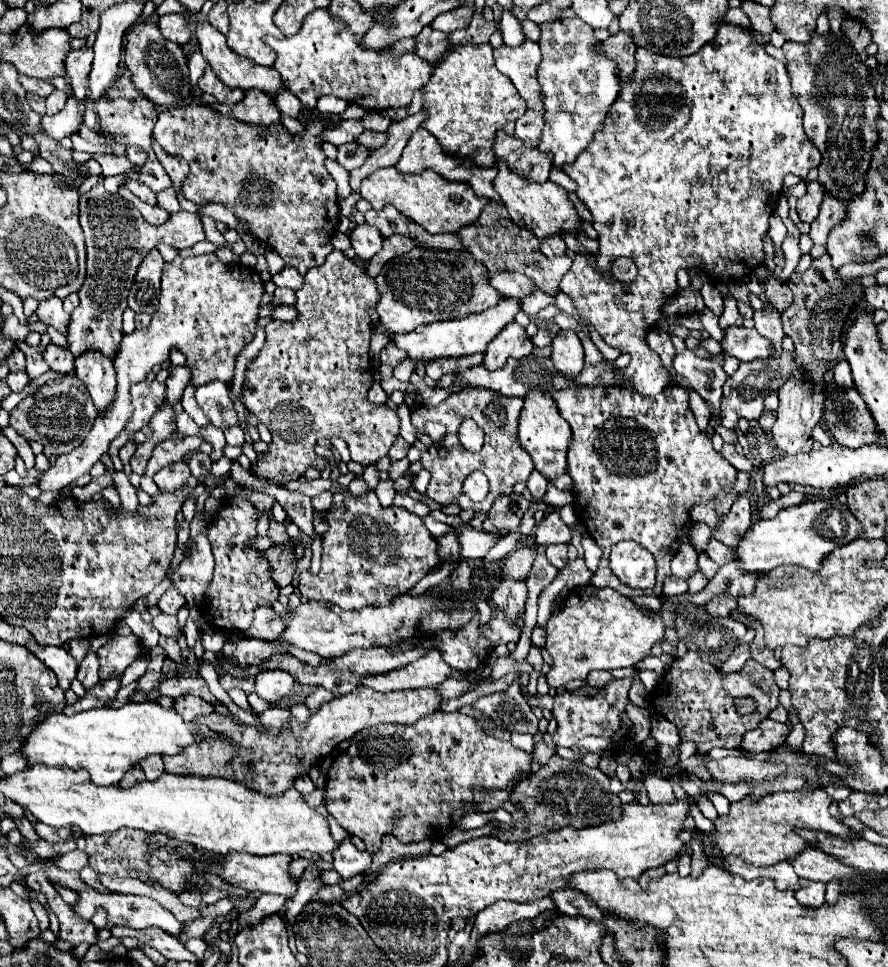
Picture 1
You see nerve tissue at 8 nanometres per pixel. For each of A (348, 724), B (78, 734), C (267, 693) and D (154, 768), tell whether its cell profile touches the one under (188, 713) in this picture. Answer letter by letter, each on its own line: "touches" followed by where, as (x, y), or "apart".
A: touches (203, 714)
B: touches (181, 715)
C: apart
D: apart

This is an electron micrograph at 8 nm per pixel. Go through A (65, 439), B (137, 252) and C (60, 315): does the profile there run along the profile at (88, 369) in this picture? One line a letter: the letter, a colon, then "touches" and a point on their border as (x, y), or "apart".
A: touches (87, 392)
B: touches (99, 354)
C: apart

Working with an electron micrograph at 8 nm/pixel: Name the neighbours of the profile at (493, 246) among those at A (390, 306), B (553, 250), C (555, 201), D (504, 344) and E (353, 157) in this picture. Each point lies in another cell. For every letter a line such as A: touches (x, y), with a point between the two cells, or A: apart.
A: touches (478, 261)
B: touches (546, 255)
C: touches (519, 224)
D: apart
E: apart

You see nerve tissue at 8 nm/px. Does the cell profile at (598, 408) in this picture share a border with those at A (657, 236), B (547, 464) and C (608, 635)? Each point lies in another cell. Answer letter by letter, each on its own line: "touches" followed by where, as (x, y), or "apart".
A: touches (639, 393)
B: touches (570, 429)
C: touches (612, 589)

